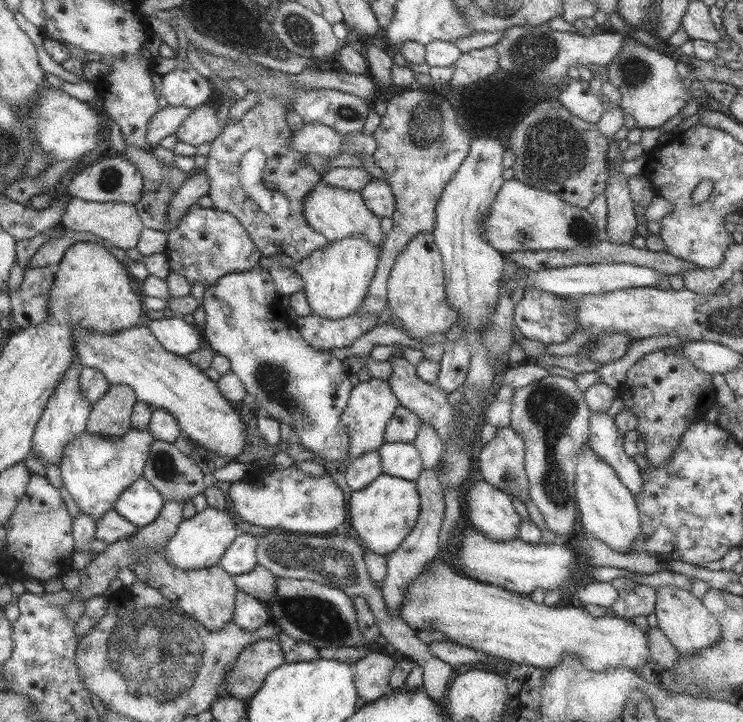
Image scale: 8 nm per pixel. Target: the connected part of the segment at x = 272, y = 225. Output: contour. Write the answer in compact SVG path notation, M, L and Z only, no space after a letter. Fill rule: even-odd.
M197 49L201 60L209 67L209 72L215 77L225 74L227 78L238 80L251 78L259 84L261 92L255 91L255 105L247 110L237 123L223 122L220 134L210 143L210 151L205 155L204 173L208 178L207 196L211 199L212 208L235 216L246 232L251 236L255 246L264 257L285 254L291 261L306 259L313 251L325 248L329 241L320 232L315 232L304 216L304 200L318 186L322 175L308 165L305 153L298 153L287 146L290 129L285 121L287 107L292 106L292 96L298 86L304 88L329 88L344 93L351 93L368 100L373 95L373 83L370 76L347 74L342 70L329 67L326 70L305 68L300 74L286 75L277 71L269 76L249 74L245 68L235 62L207 54ZM257 148L266 156L263 183L265 188L277 194L283 194L290 204L290 213L283 219L272 218L261 212L254 202L247 198L239 182L238 166L241 155L247 150Z

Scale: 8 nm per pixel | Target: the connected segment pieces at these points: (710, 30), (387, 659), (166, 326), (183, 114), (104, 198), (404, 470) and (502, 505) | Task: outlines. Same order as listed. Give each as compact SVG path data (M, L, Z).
M689 1L682 17L681 29L691 40L705 40L711 43L720 40L719 33L710 20L708 6L701 1Z
M371 651L353 664L354 684L365 703L385 696L391 690L389 674L395 661L386 652Z
M163 317L145 323L167 352L184 357L186 354L201 348L201 334L193 325L183 321L182 317Z
M167 106L158 111L147 122L147 137L145 137L145 150L151 150L159 145L161 139L175 134L176 129L192 113L192 109L180 106Z
M121 156L99 158L74 176L68 186L68 192L73 197L89 202L124 202L134 205L142 196L142 175Z
M407 441L383 443L377 451L382 460L382 474L415 481L422 473L422 458L412 443Z
M482 480L467 482L465 488L467 522L495 542L518 538L520 517L511 506L511 500L499 488Z

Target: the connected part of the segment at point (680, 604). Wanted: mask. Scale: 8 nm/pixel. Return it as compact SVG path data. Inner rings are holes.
M672 585L655 588L654 614L657 627L669 639L679 655L692 655L695 651L718 643L720 628L713 615L703 607L702 602L689 591Z

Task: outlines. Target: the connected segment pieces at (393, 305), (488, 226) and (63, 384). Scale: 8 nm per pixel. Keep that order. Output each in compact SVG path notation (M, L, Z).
M419 233L398 254L390 271L386 292L391 317L402 322L399 330L413 340L431 333L445 333L458 318L458 312L448 303L447 292L443 292L445 277L441 258L433 234Z
M513 178L499 187L494 202L480 222L482 238L500 253L567 250L597 244L593 218L585 209L567 204L562 195L536 189Z
M79 361L73 363L57 383L51 398L47 401L46 409L40 416L33 438L33 454L37 454L41 461L59 466L67 443L87 431L91 405L105 394L109 385L106 378L95 368L83 368Z

